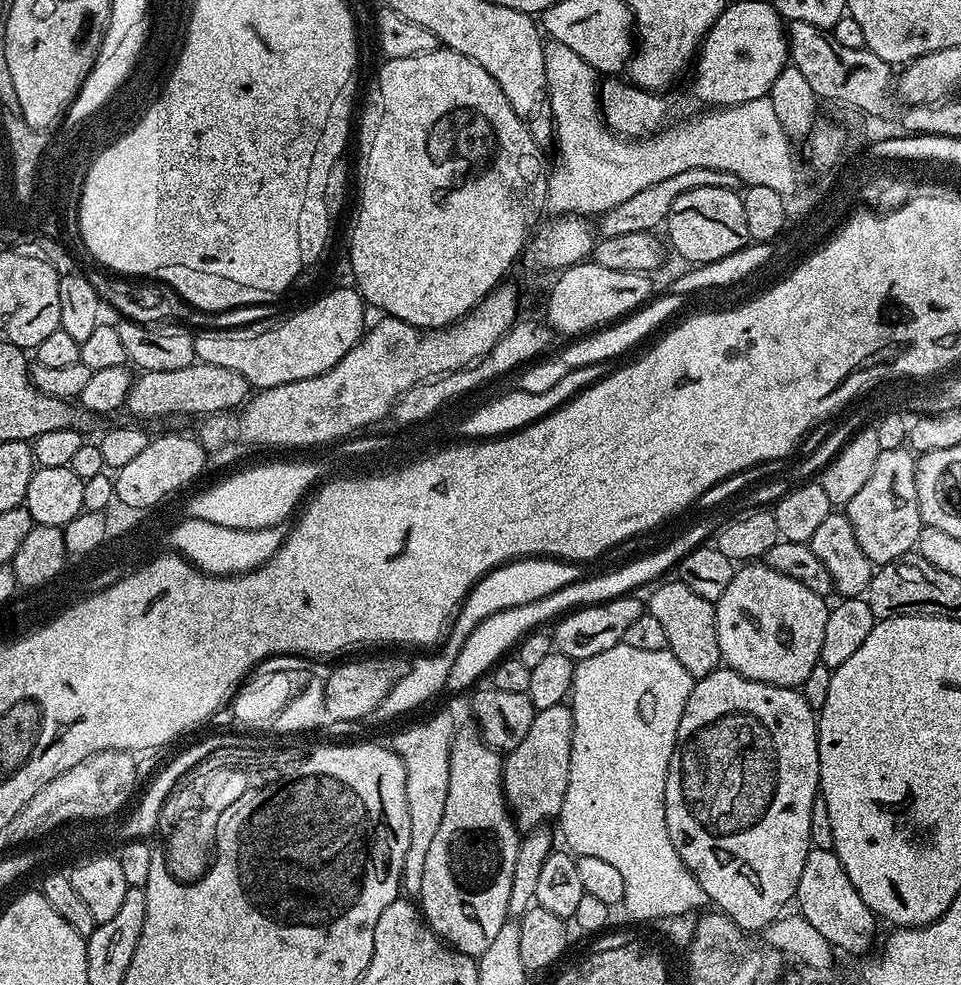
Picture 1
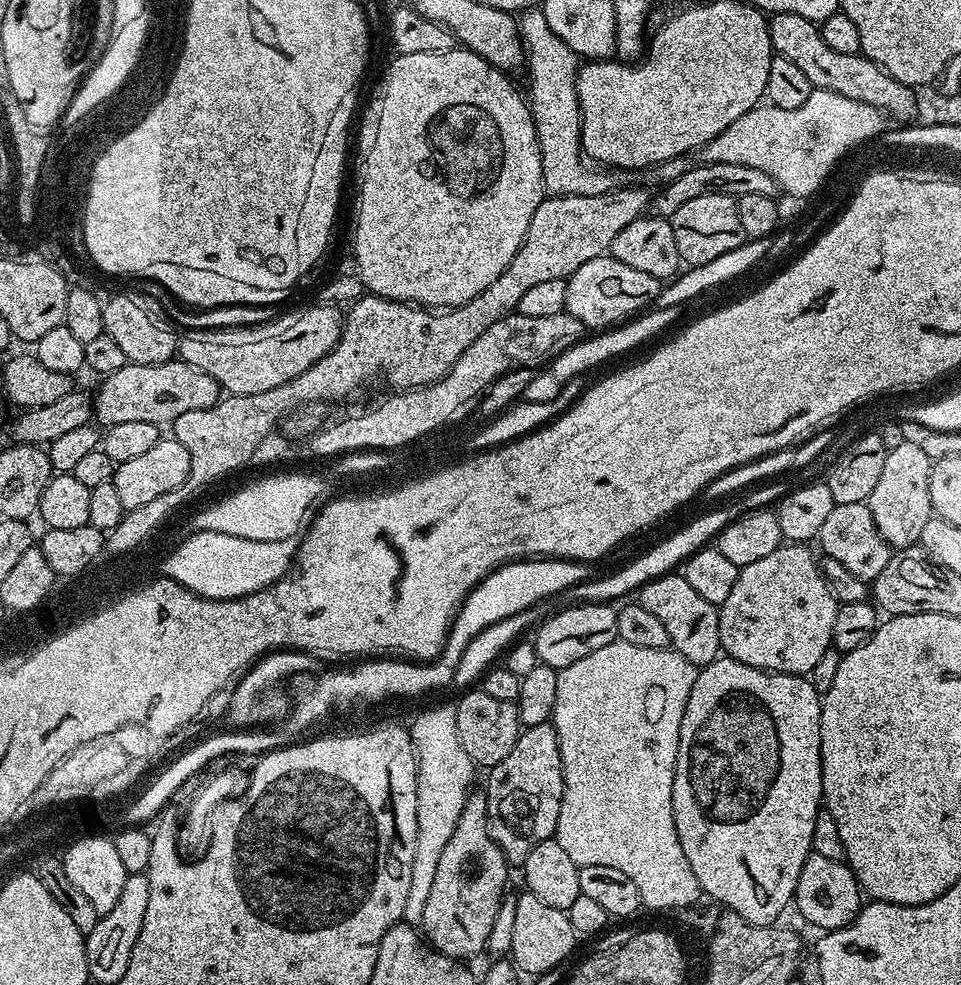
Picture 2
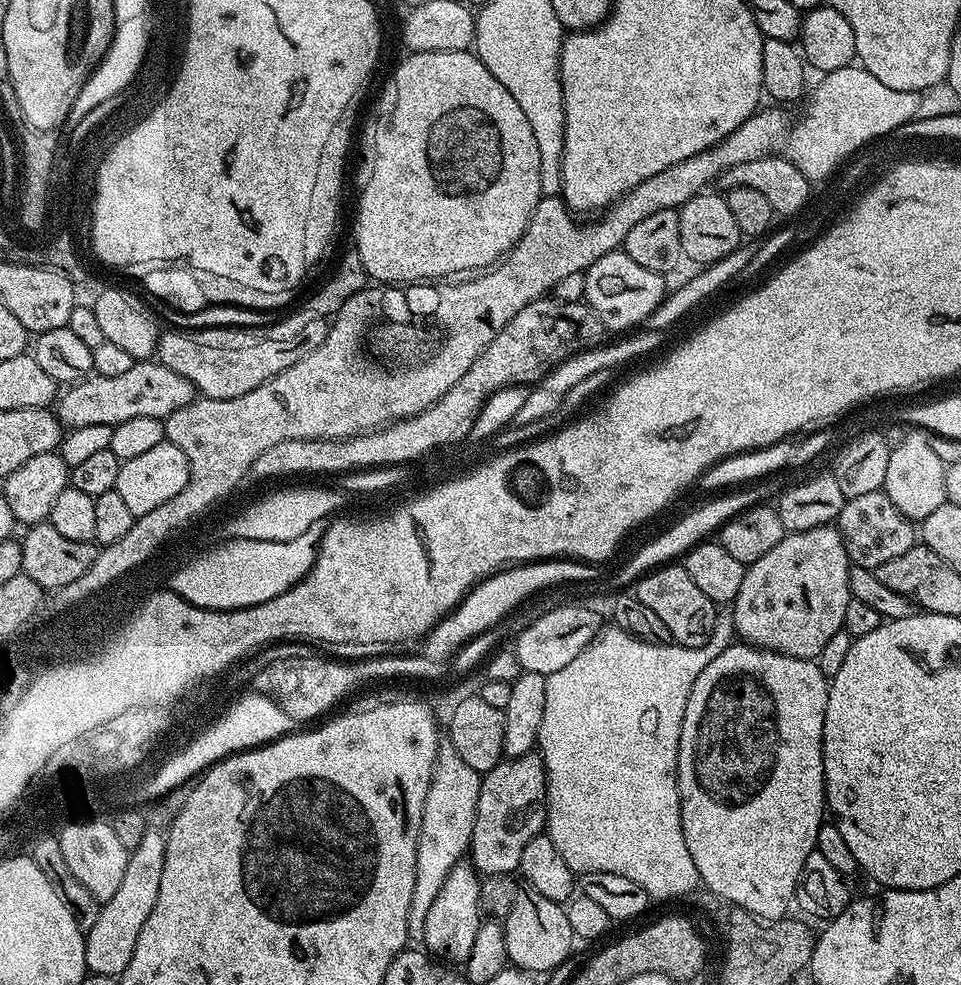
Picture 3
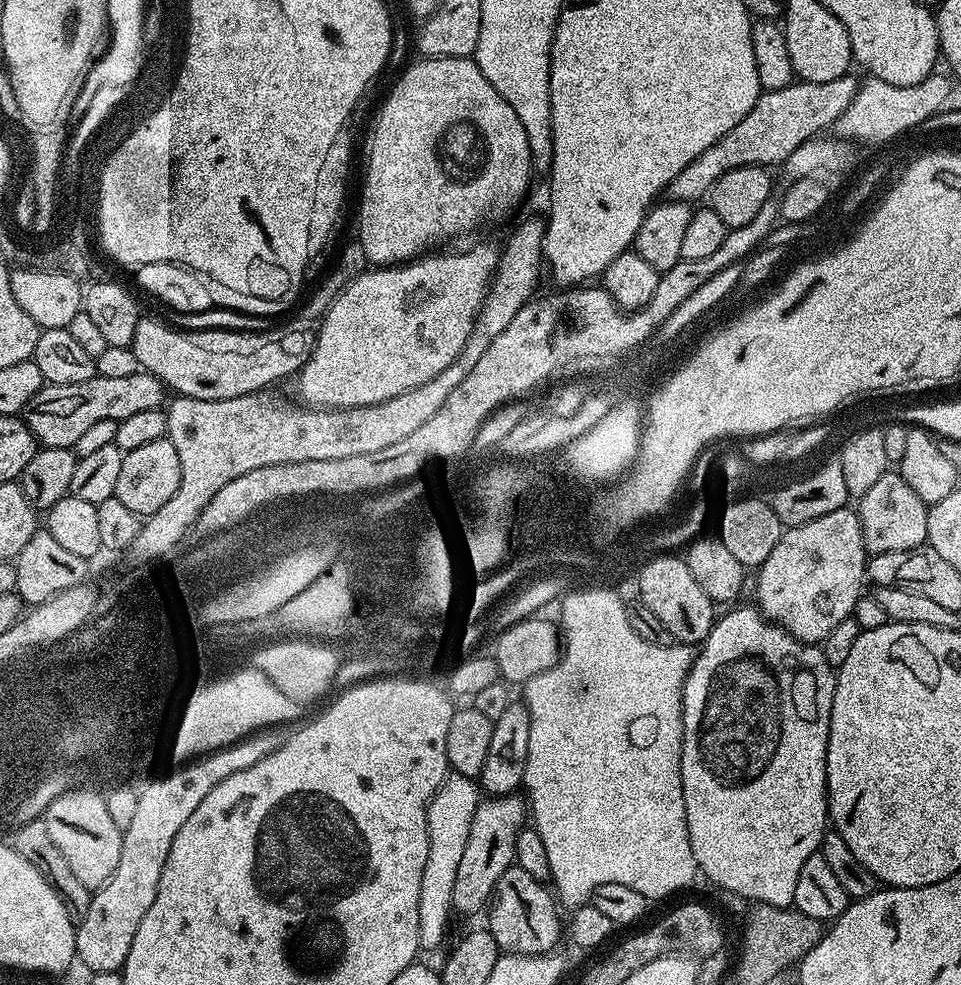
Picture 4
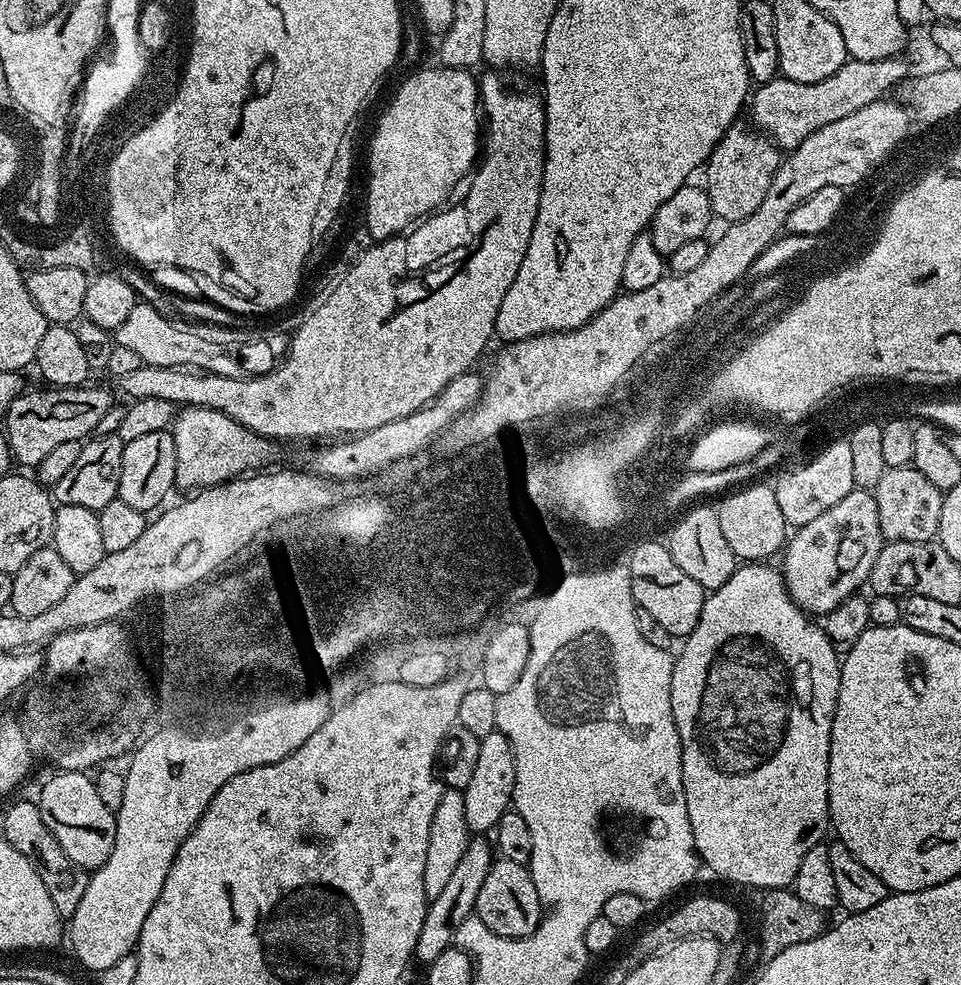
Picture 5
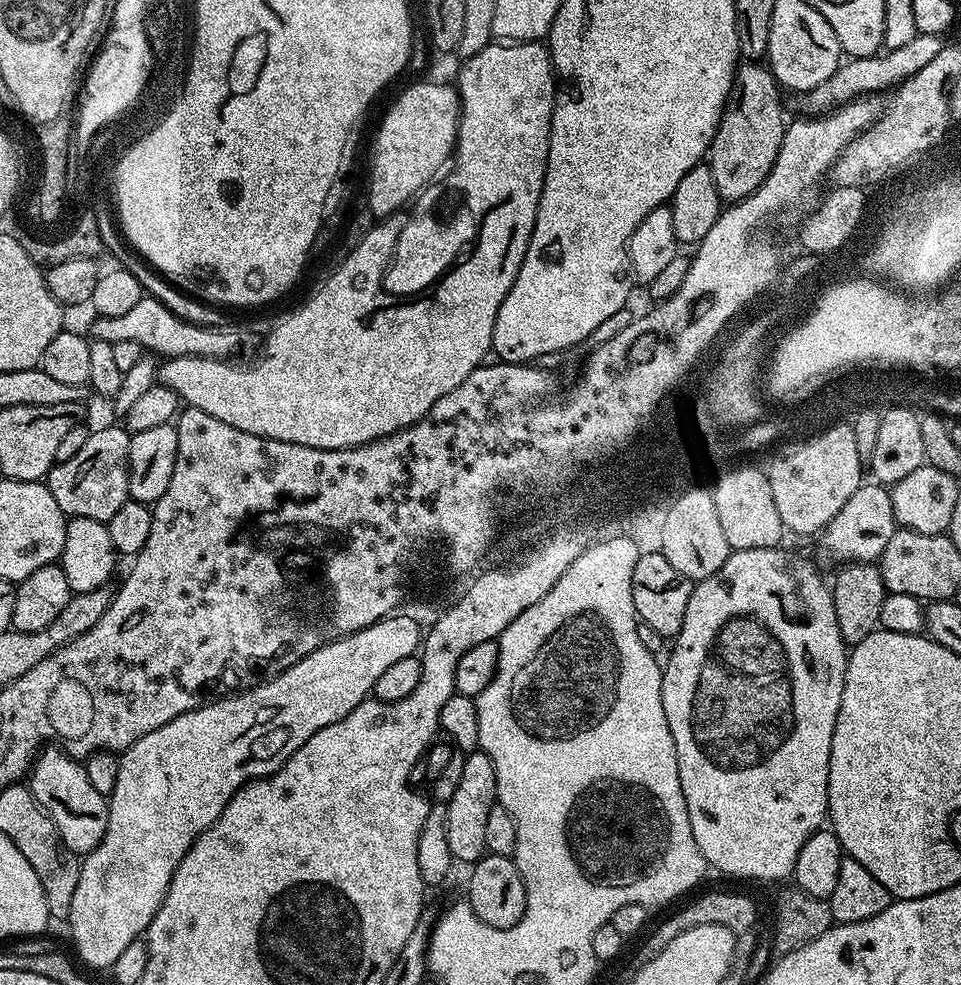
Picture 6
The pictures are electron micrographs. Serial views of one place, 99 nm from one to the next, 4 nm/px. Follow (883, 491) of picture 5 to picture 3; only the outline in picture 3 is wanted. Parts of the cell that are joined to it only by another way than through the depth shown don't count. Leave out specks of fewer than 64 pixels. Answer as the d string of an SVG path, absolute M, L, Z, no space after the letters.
M883 490L845 500L838 517L838 527L849 561L858 568L875 570L882 566L882 562L899 558L918 543L917 525L899 512Z

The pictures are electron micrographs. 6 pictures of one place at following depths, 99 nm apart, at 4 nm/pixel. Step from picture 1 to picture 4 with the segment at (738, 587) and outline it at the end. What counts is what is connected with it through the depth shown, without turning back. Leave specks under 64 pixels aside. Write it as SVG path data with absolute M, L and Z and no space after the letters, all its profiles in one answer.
M845 506L830 514L822 514L822 518L814 518L814 522L799 524L781 531L778 546L770 550L770 558L761 564L756 576L756 600L761 613L773 624L785 628L795 640L804 644L819 645L838 626L838 622L851 617L854 606L865 591L866 569L870 553L864 548L862 526L859 511Z

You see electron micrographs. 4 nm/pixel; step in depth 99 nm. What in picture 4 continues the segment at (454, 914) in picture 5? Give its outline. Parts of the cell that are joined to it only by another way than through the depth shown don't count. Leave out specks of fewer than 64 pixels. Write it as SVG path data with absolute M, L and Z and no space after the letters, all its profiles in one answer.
M523 795L488 796L481 799L474 810L474 822L470 822L470 838L466 838L466 851L462 854L462 862L458 865L458 874L454 881L453 913L472 916L475 912L483 913L489 907L496 890L498 878L506 874L508 868L513 867L516 858L516 839L526 827L526 800Z

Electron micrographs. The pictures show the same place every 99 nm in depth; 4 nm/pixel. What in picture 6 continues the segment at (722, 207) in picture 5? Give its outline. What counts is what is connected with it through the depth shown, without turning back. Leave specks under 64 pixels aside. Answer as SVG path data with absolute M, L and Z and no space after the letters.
M744 62L737 67L720 125L706 157L721 201L744 200L754 194L754 190L762 186L766 174L770 174L770 166L774 166L774 158L778 158L786 127L780 95L782 89L773 78L771 68L760 62Z

